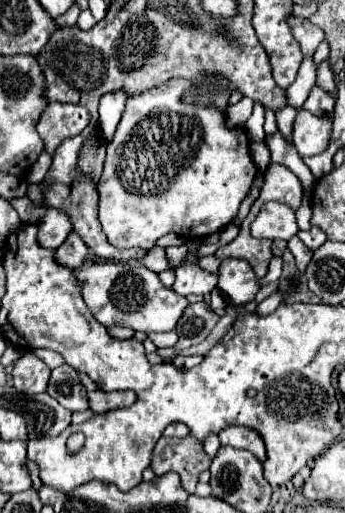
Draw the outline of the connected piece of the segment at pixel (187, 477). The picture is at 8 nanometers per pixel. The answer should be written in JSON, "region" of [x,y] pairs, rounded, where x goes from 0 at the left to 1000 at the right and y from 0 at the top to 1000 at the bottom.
{"region":[[[554,848],[530,856],[467,852],[443,875],[438,910],[449,926],[478,926],[490,918],[519,922],[525,945],[548,961],[565,961],[571,930],[583,918],[606,914],[606,906],[612,895],[588,879],[588,864],[577,864]]]}

